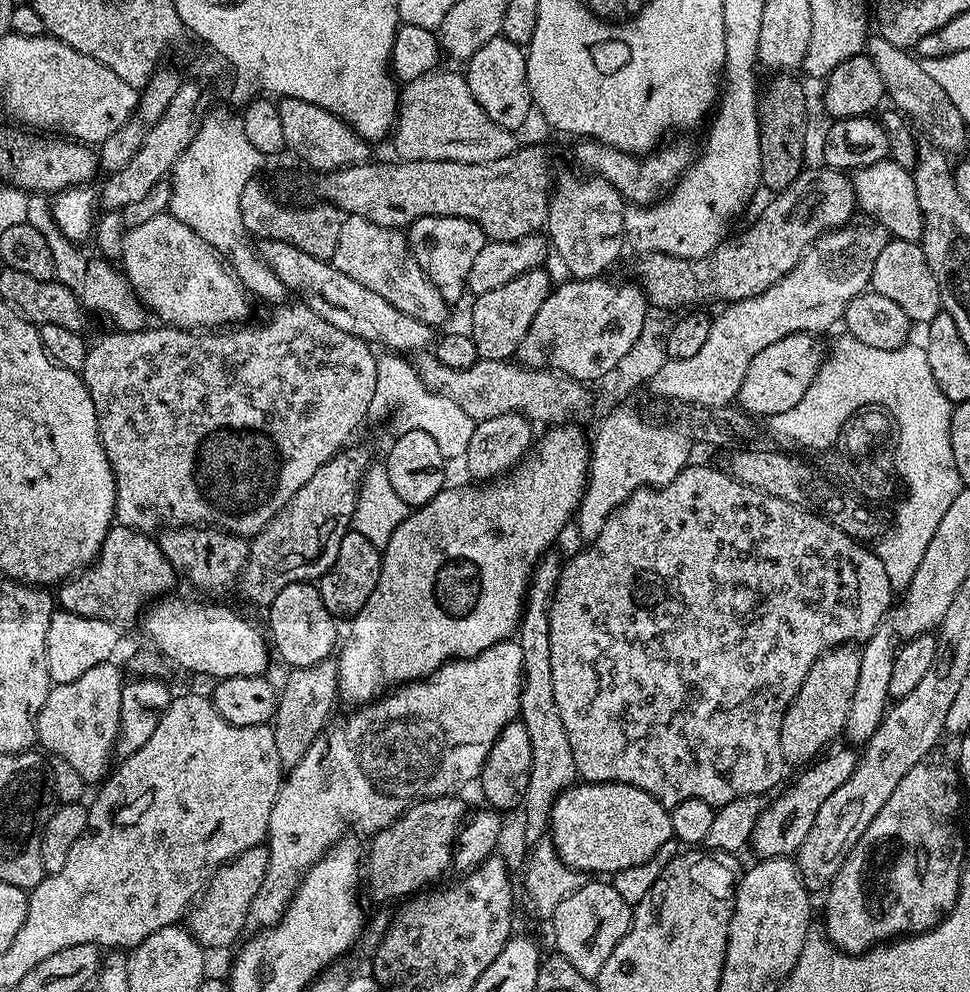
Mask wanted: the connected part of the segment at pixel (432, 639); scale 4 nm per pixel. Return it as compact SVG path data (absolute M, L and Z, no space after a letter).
M561 422L555 426L549 427L548 432L544 437L537 439L533 443L532 447L528 449L526 453L526 458L520 460L514 468L511 469L503 478L497 479L495 482L484 482L479 486L472 486L476 488L452 488L452 486L445 487L444 491L437 494L434 498L430 498L430 502L426 502L422 505L421 508L409 511L408 515L405 516L404 521L400 523L398 527L394 530L392 537L388 540L387 544L383 545L382 548L382 559L380 561L380 577L378 578L378 586L374 586L374 594L370 594L370 598L366 598L366 606L362 606L362 610L358 610L355 616L351 617L350 623L352 624L348 628L348 633L343 633L342 643L338 648L338 655L335 657L336 661L336 690L339 696L339 699L346 703L352 704L348 706L359 706L361 704L366 704L372 701L375 701L377 697L381 695L385 690L391 690L401 684L407 684L409 680L423 680L424 677L429 676L434 670L442 667L444 664L447 664L449 660L453 658L467 658L469 656L476 656L482 650L486 650L490 646L494 646L498 642L509 639L517 631L521 615L524 610L526 603L526 597L528 595L528 585L532 578L532 573L534 571L534 565L549 551L548 548L556 539L560 536L560 531L563 530L567 524L570 524L570 521L575 517L576 509L580 506L580 499L584 493L584 487L588 485L588 466L590 463L590 440L589 437L584 437L584 432L580 428L575 428L574 425L568 424L572 422Z

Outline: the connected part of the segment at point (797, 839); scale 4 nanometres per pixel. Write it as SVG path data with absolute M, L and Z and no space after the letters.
M852 746L843 747L837 752L829 751L823 758L805 767L801 771L805 772L797 778L796 784L790 785L769 808L767 805L761 811L750 841L751 851L756 851L760 860L791 857L802 846L802 842L806 842L806 834L810 834L810 826L814 826L814 818L818 818L822 802L826 802L826 798L830 798L830 794L834 794L834 790L838 790L838 786L842 786L842 782L846 782L846 778L850 778L856 769L857 749Z

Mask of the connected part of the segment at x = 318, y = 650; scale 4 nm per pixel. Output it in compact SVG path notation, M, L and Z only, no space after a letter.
M305 582L282 586L282 590L278 590L278 594L272 599L272 603L267 605L266 612L268 612L266 632L270 637L271 647L274 649L275 655L277 652L288 663L289 669L314 666L319 660L327 660L333 655L338 644L338 632L336 636L338 620L337 617L330 614L330 610L326 610L326 606L320 597L319 587L315 583Z

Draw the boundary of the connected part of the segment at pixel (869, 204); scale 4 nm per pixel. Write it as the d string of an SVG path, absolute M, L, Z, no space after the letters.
M879 160L866 166L857 168L851 173L852 189L856 192L856 201L861 209L865 208L867 215L877 224L886 229L897 240L919 241L924 235L924 215L918 202L918 190L914 186L914 175L909 169L898 166L895 160Z

